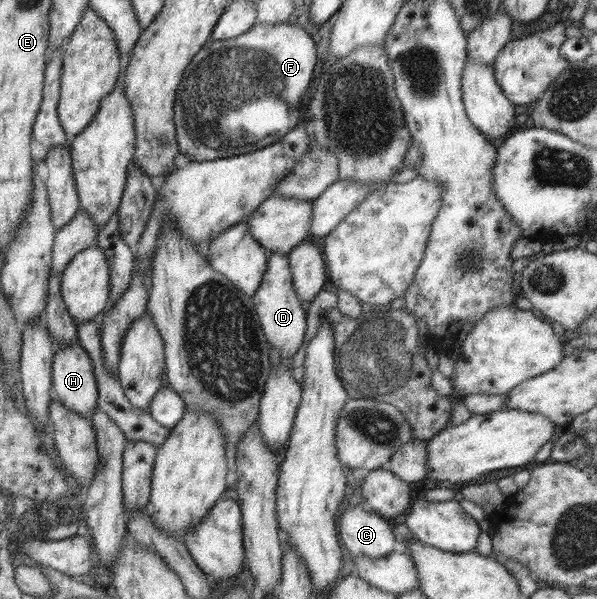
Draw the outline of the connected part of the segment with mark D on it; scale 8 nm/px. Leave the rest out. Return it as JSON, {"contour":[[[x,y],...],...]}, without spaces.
{"contour":[[[267,250],[267,252],[267,270],[264,272],[263,280],[252,299],[255,302],[259,325],[269,344],[279,350],[282,358],[292,358],[305,340],[307,327],[305,310],[307,306],[302,300],[299,300],[298,294],[295,292],[288,256],[279,251]]]}

